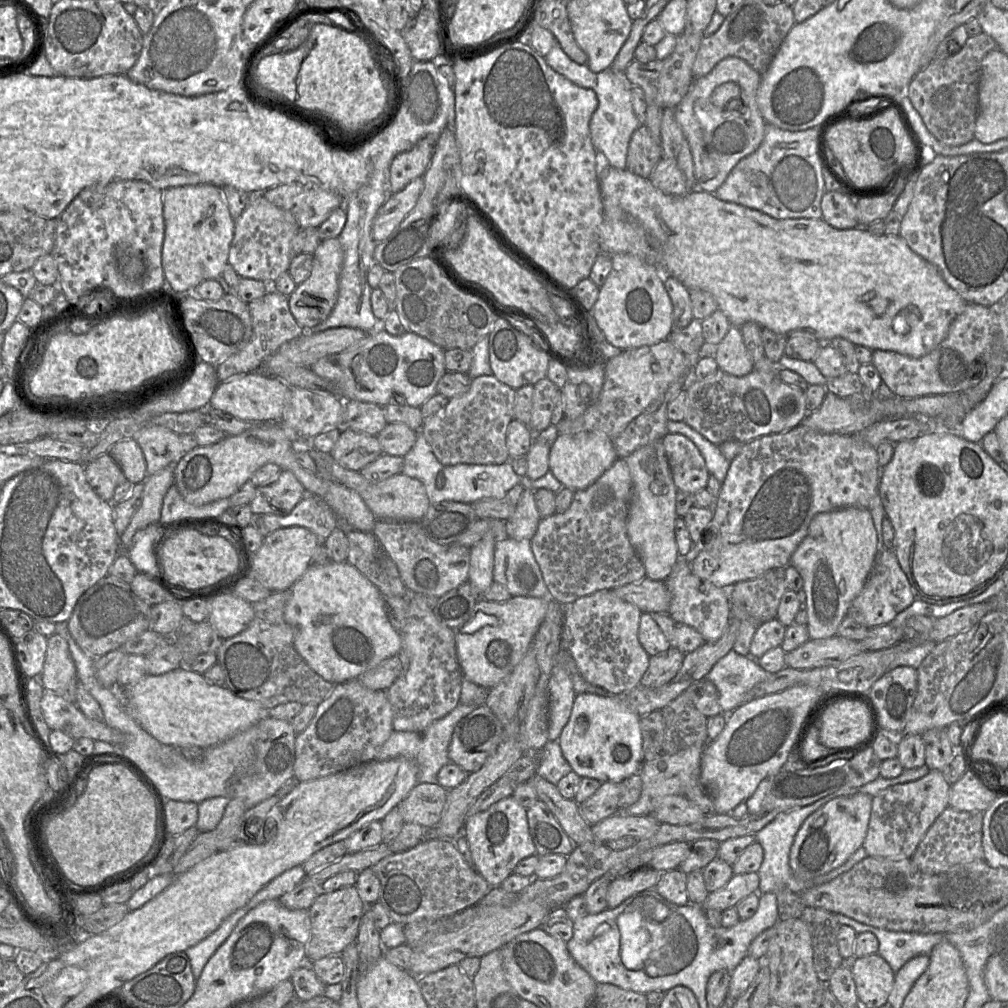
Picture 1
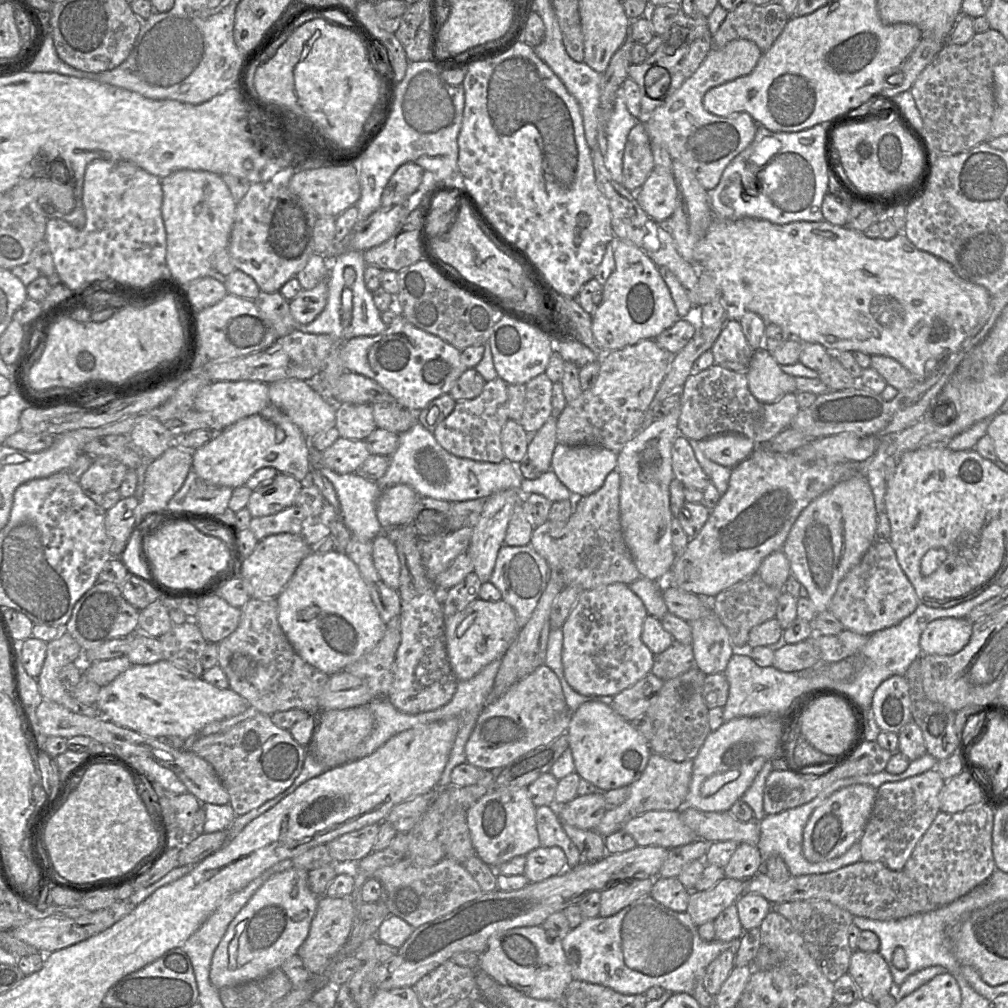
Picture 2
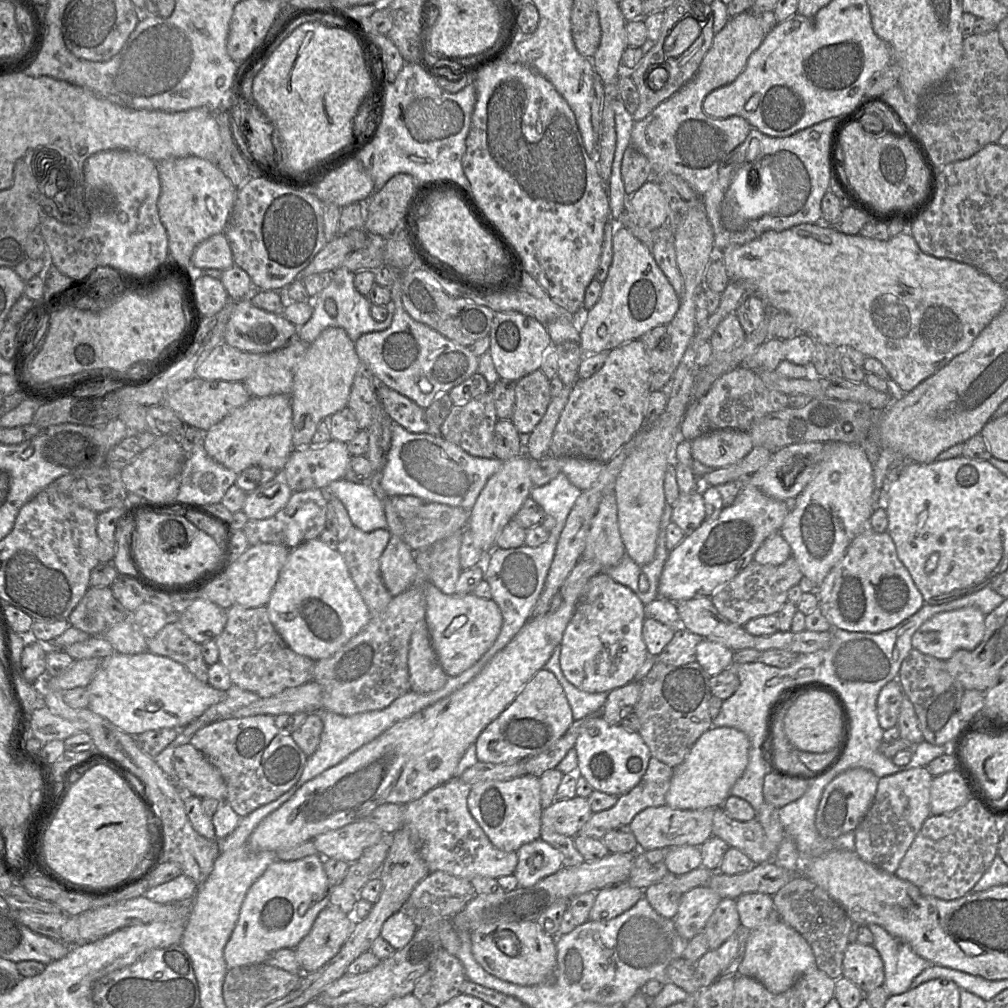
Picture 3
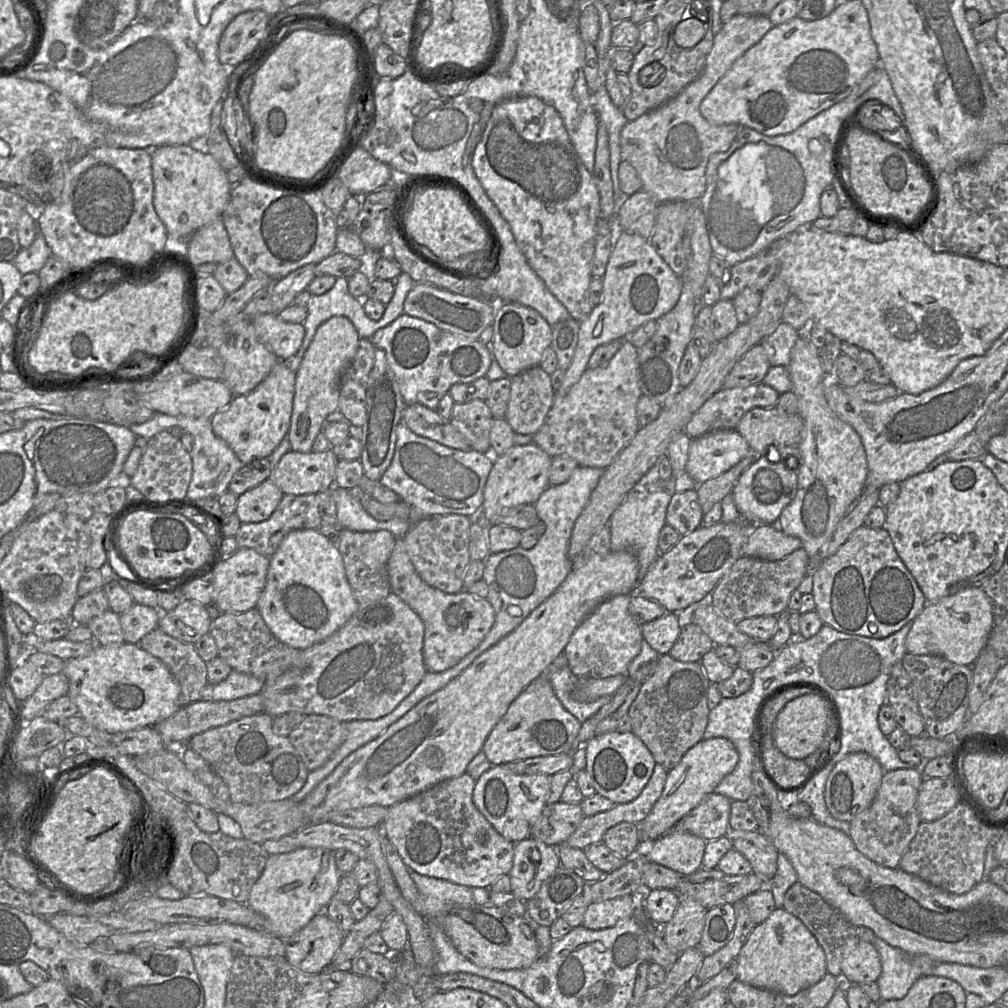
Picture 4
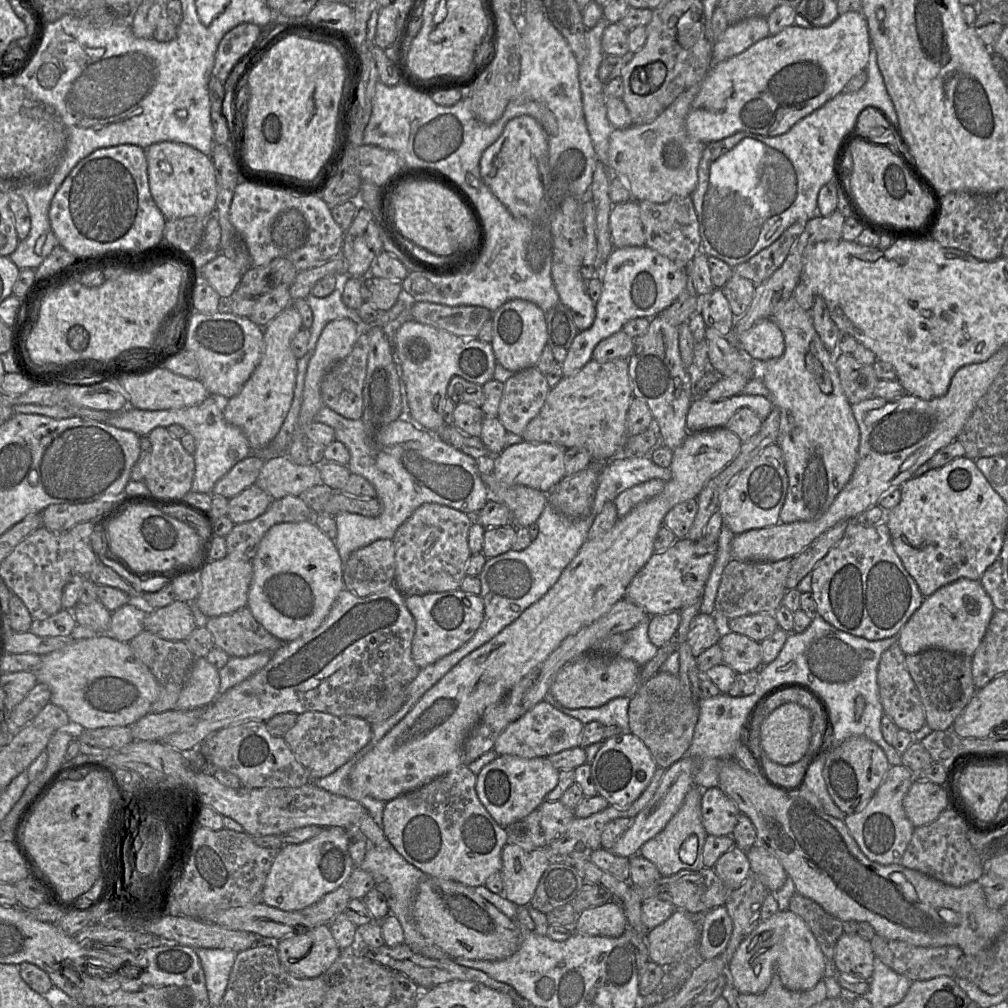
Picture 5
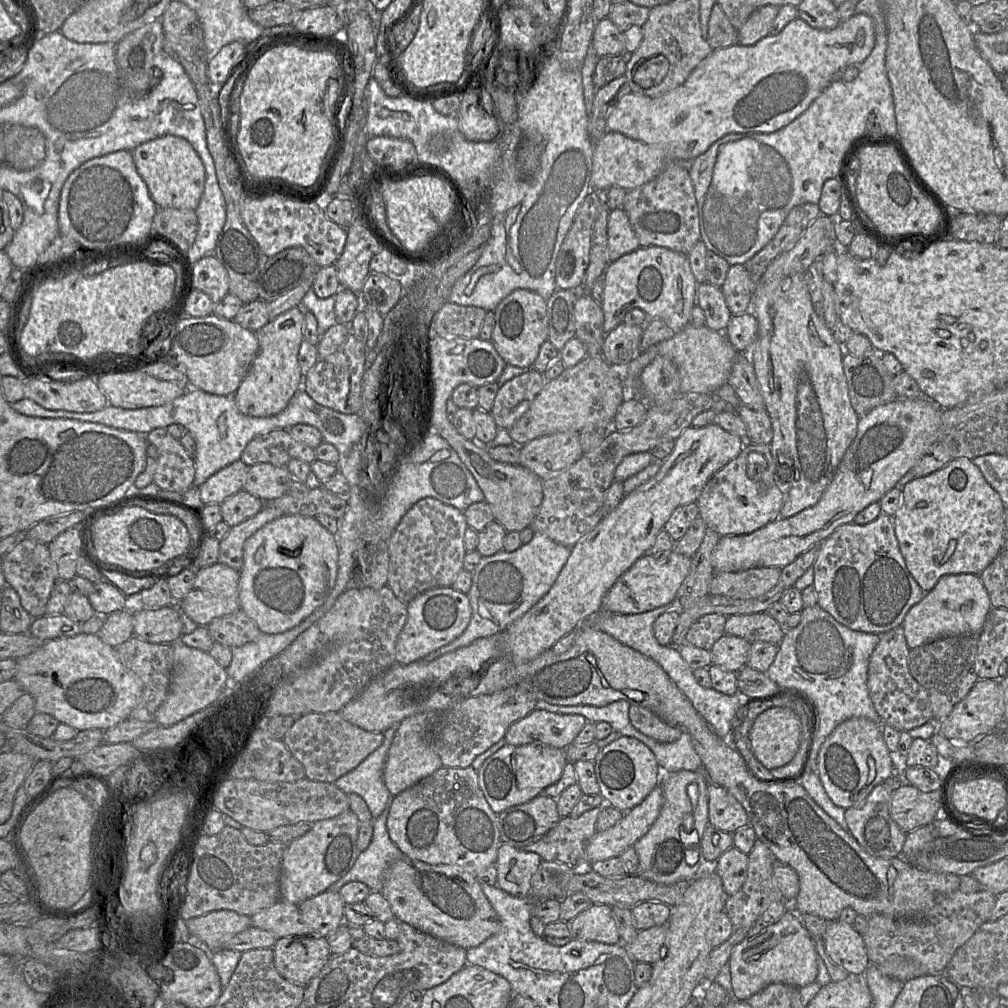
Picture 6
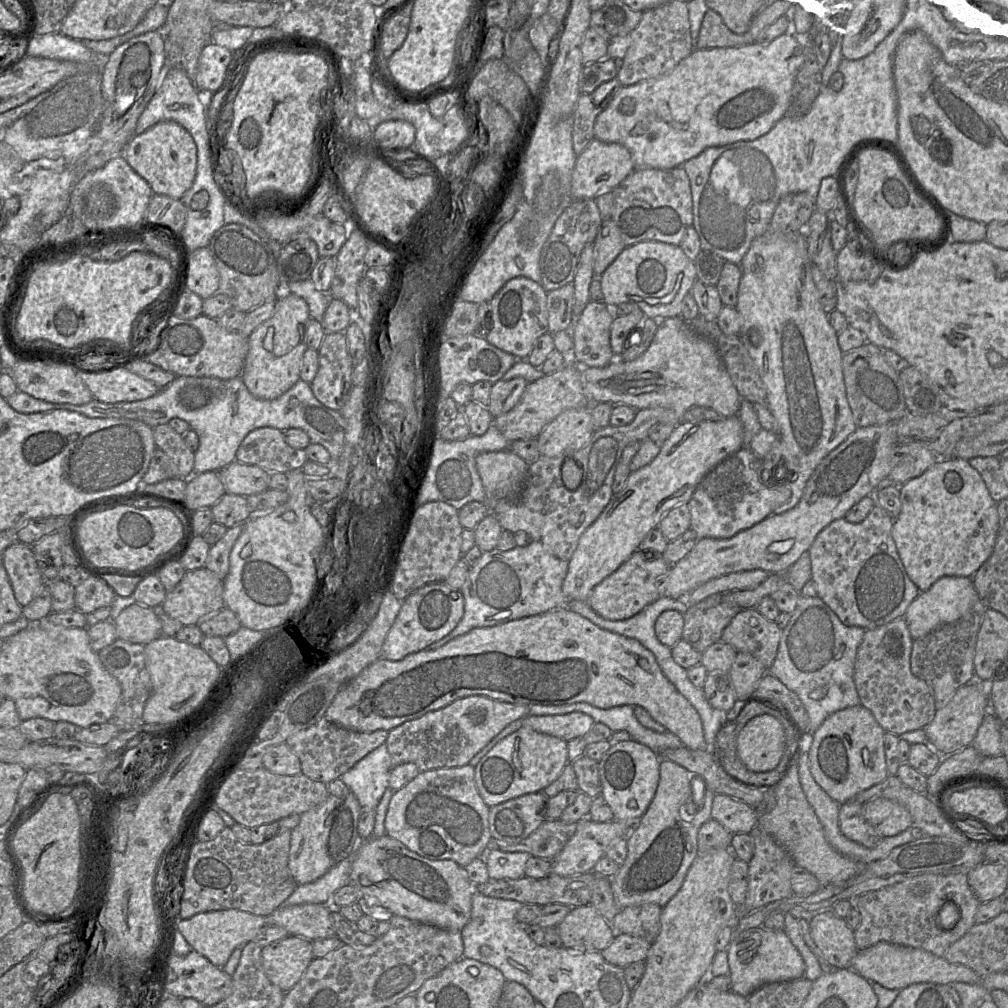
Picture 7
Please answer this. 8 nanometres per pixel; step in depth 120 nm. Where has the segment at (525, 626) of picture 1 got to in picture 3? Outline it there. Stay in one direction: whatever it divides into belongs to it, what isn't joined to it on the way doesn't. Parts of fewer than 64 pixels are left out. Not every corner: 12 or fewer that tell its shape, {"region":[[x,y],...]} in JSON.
{"region":[[423,583],[425,622],[448,677],[494,644],[492,599]]}

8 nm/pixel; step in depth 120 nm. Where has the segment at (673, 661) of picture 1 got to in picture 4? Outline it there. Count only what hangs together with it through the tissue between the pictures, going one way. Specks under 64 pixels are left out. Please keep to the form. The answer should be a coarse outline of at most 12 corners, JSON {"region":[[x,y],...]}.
{"region":[[684,621],[669,655],[700,662],[714,643],[699,626]]}

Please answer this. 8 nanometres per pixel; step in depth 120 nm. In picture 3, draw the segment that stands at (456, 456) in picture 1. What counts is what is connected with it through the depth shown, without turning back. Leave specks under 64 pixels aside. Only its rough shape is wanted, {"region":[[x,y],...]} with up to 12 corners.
{"region":[[493,394],[454,405],[441,437],[495,458]]}

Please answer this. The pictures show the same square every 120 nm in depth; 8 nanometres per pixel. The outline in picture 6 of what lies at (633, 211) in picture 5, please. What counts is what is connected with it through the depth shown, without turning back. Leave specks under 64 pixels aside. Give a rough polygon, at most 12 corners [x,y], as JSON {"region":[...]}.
{"region":[[622,208],[609,211],[609,261],[640,247]]}

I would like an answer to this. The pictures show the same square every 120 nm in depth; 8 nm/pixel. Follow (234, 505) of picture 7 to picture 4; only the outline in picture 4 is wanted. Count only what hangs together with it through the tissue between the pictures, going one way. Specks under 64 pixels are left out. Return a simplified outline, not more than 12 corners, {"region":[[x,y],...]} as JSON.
{"region":[[268,478],[238,496],[241,523],[267,520],[284,493]]}

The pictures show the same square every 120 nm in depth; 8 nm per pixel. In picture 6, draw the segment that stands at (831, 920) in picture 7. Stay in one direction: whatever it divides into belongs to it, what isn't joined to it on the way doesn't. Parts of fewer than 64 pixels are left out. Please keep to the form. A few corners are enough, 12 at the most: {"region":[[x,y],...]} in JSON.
{"region":[[839,919],[823,943],[831,961],[848,975],[870,966],[863,936]]}

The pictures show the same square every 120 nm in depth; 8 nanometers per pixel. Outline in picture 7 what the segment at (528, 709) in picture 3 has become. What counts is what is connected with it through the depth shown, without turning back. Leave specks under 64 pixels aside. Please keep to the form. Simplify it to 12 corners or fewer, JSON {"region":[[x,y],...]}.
{"region":[[582,712],[527,715],[522,727],[570,741],[595,721]]}

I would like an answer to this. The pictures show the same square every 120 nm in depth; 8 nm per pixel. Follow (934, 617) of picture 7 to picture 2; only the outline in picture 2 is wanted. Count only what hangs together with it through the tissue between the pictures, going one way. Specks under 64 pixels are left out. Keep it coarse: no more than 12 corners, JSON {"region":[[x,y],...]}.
{"region":[[966,618],[930,622],[922,655],[954,655],[970,641]]}

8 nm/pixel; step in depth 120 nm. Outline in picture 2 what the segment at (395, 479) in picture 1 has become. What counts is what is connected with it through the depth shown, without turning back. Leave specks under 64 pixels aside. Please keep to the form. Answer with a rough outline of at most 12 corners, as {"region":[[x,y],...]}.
{"region":[[406,484],[382,490],[376,516],[382,529],[408,525],[420,497]]}

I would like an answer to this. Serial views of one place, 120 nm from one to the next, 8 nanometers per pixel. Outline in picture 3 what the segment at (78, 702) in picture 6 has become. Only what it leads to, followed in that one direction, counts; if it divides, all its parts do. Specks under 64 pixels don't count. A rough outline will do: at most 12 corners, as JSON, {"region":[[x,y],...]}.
{"region":[[149,651],[103,658],[87,708],[132,736],[226,696]]}

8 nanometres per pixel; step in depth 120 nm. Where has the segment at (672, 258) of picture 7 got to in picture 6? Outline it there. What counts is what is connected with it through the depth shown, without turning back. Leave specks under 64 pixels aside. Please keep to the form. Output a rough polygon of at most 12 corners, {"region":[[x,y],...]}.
{"region":[[640,246],[603,278],[605,334],[634,308],[675,334],[698,284],[687,255]]}

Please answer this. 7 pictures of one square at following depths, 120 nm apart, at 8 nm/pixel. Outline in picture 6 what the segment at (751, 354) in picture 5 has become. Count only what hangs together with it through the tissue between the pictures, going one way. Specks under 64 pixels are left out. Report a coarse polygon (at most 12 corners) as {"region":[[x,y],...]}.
{"region":[[750,312],[732,315],[722,333],[737,352],[748,353],[757,339]]}

